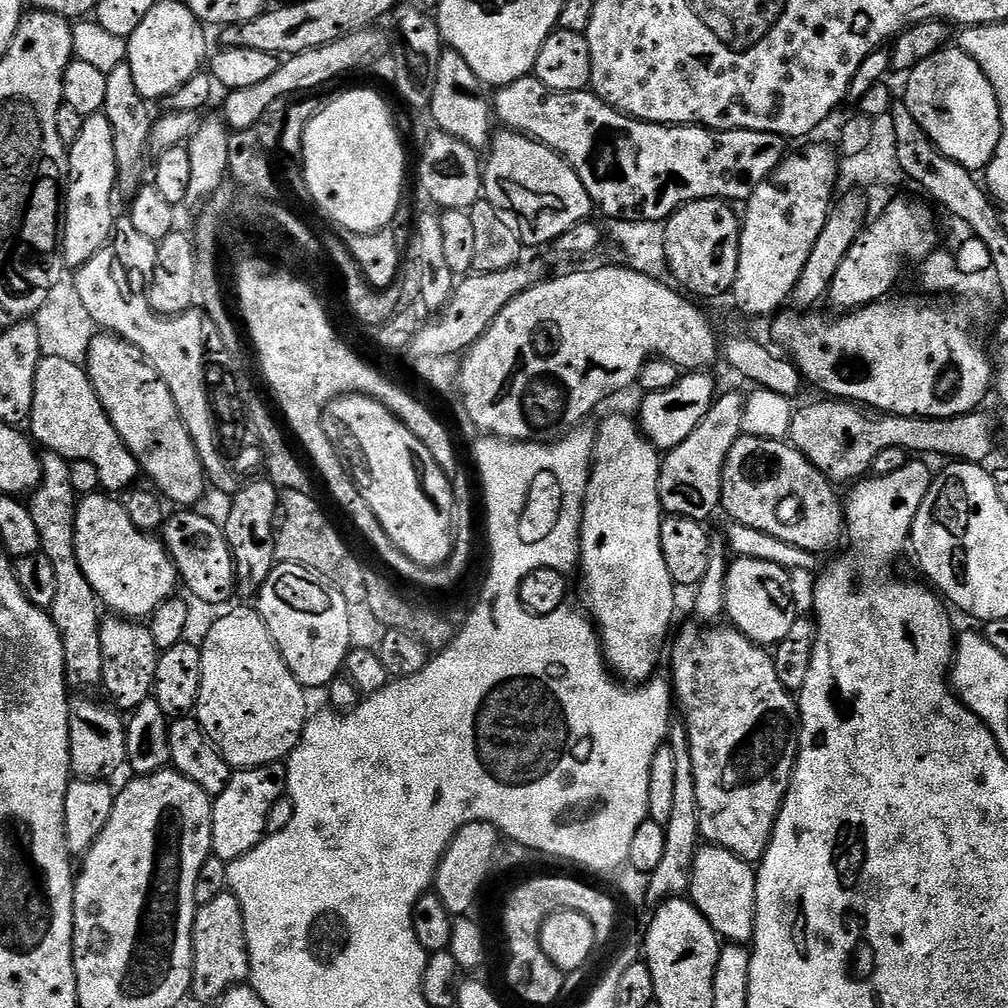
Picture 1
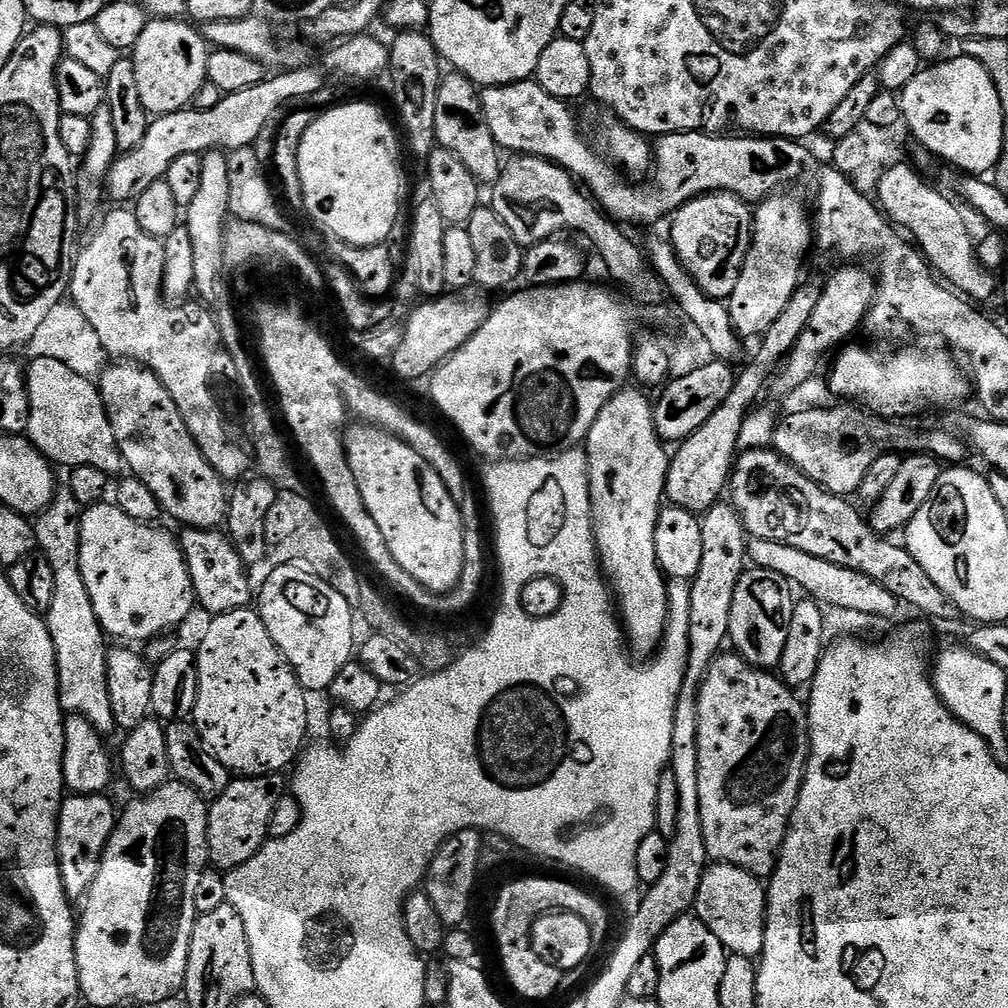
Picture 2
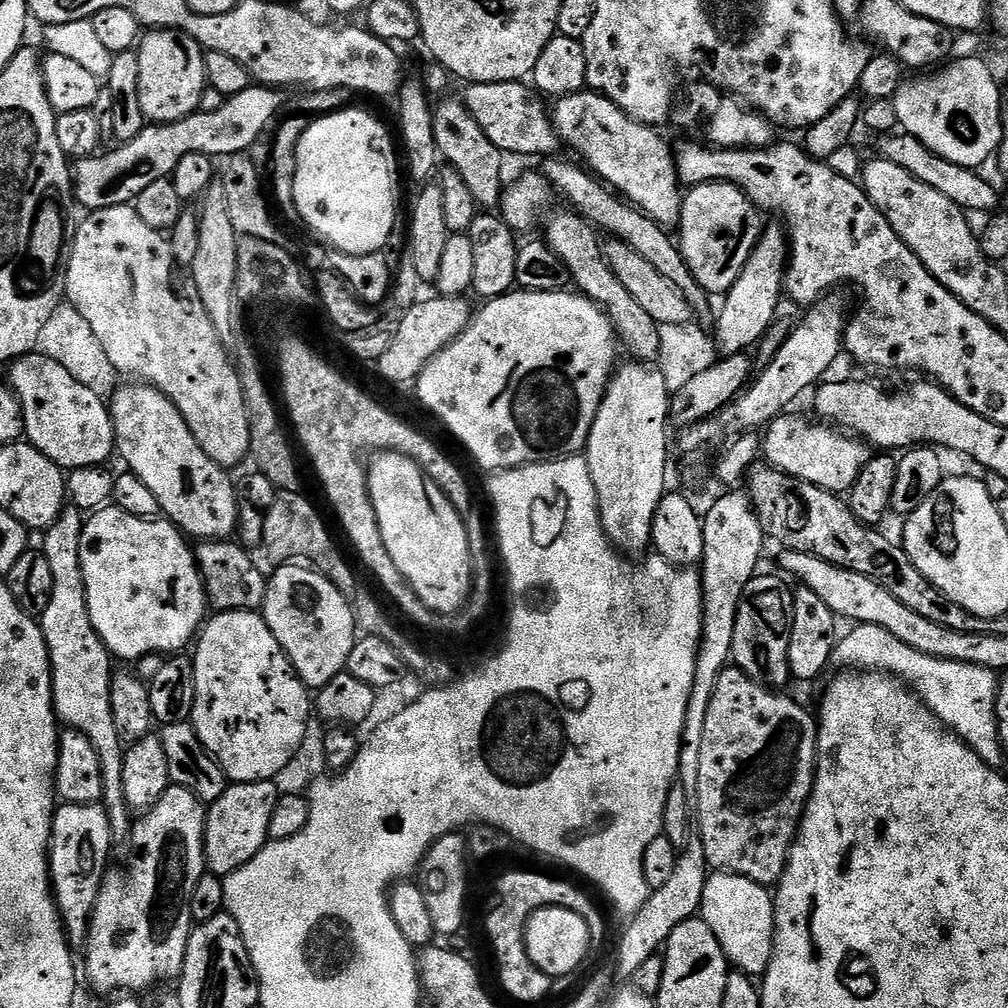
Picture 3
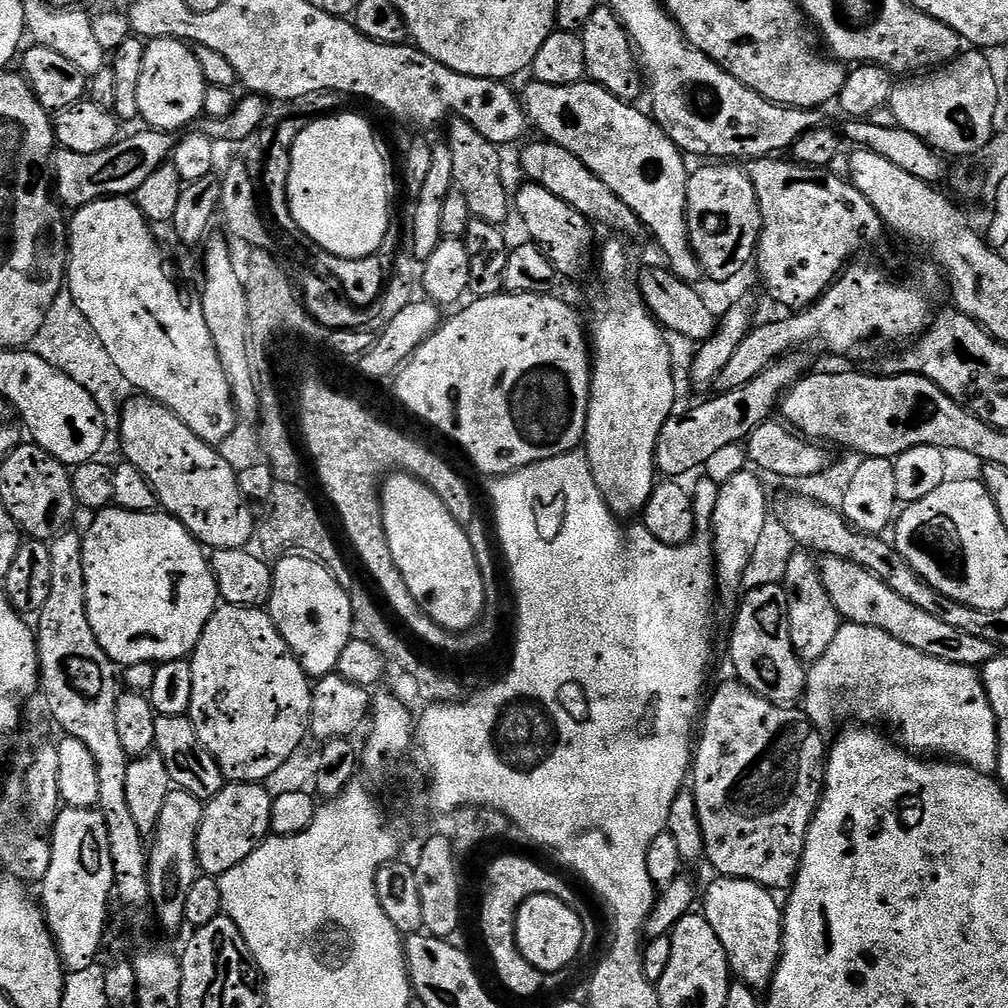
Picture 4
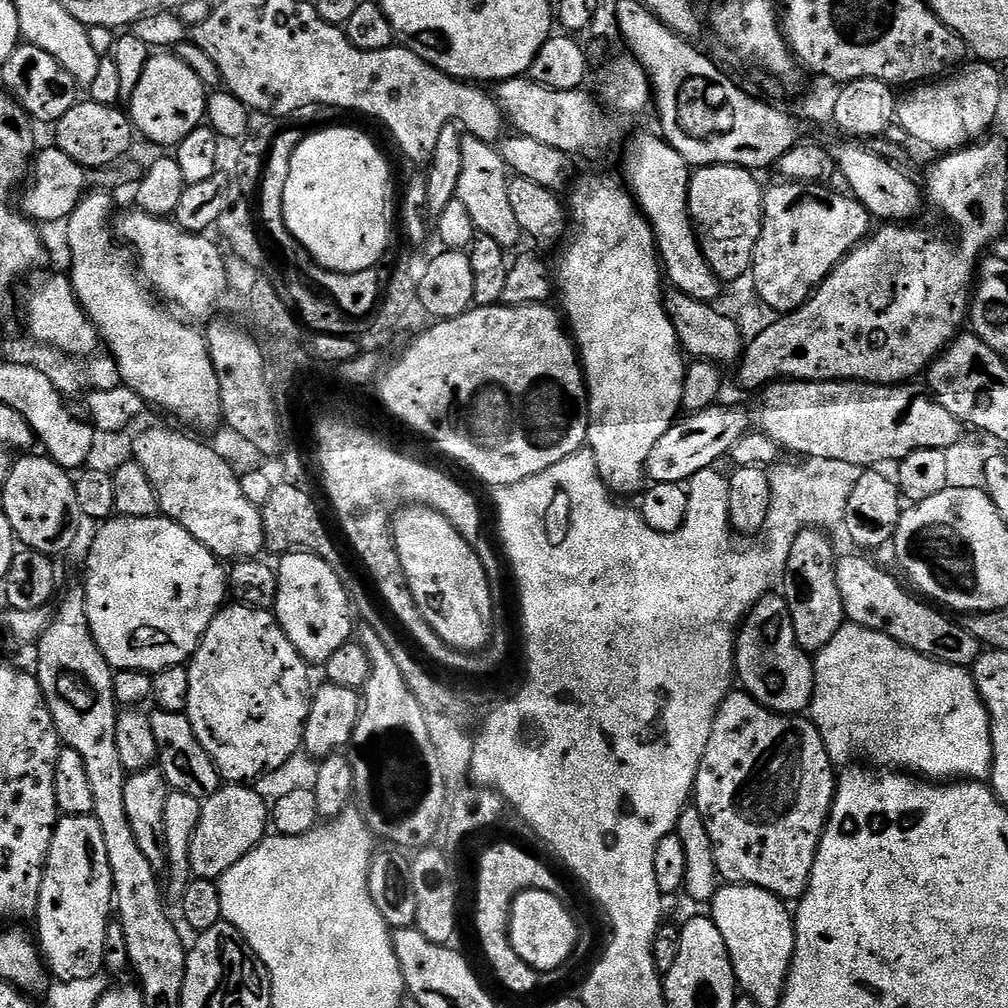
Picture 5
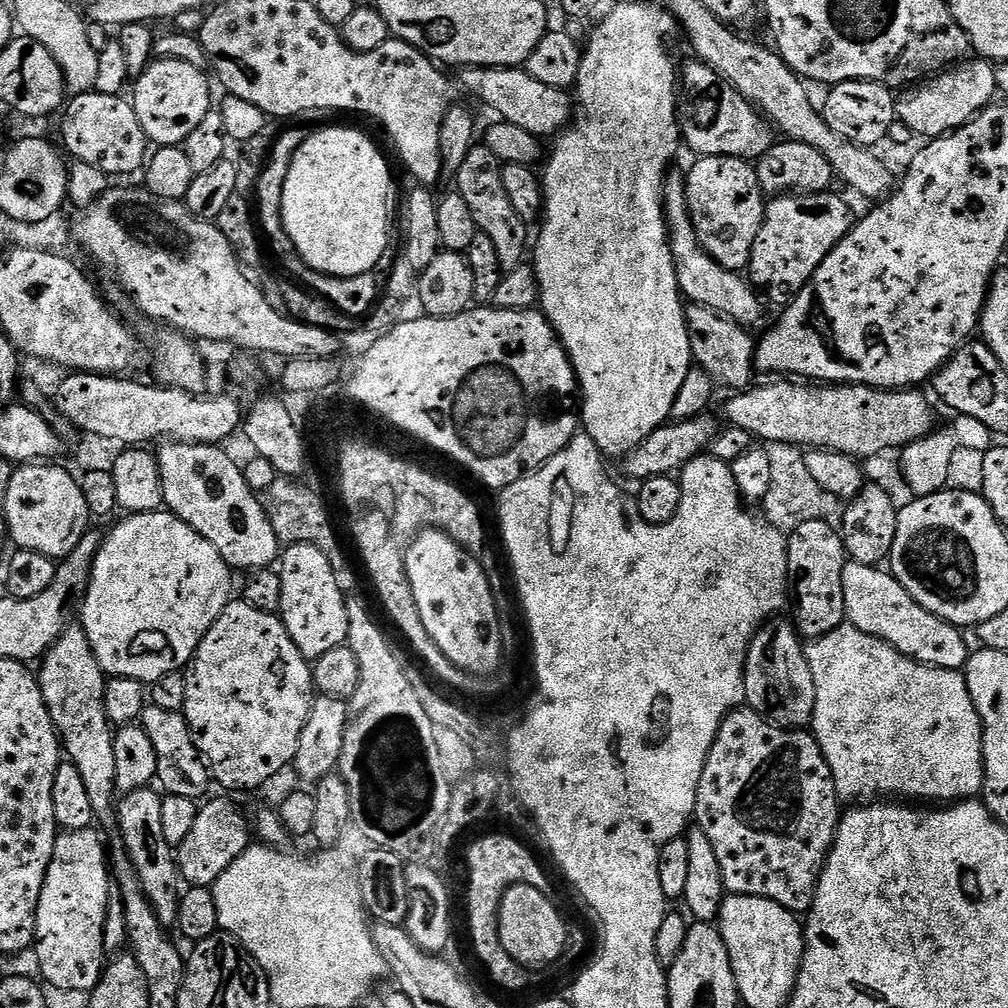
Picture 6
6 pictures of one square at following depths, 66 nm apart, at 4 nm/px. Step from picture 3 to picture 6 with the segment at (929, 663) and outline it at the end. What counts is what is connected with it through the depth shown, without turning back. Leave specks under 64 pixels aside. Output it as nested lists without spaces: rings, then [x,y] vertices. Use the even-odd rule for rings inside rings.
[[[851,626],[835,628],[830,634],[811,641],[806,651],[808,665],[814,674],[814,690],[816,691],[816,705],[810,728],[830,766],[836,794],[841,801],[872,802],[877,798],[907,798],[912,802],[959,802],[981,795],[984,786],[984,727],[978,710],[974,706],[974,698],[970,698],[970,690],[963,671],[920,664],[917,660],[911,660],[909,656],[903,656],[884,640],[870,634],[862,634],[862,630]]]

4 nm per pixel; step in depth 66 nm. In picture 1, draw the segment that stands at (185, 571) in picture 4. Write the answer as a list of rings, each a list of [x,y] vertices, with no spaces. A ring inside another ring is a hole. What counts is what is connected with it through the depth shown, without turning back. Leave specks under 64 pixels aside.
[[[111,495],[86,496],[77,503],[76,553],[86,582],[94,586],[101,605],[117,617],[143,621],[177,595],[178,573],[163,543],[155,535],[138,530],[123,503]]]

